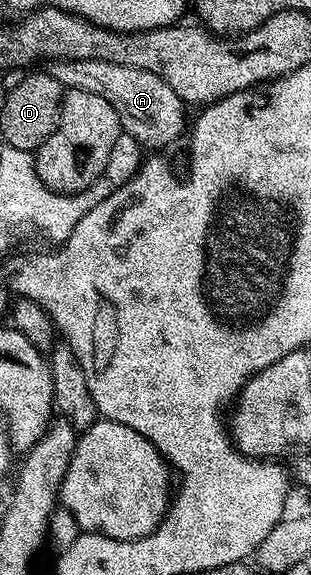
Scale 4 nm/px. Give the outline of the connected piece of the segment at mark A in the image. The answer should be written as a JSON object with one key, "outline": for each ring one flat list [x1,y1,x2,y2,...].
{"outline":[[58,60,47,64,46,71,66,89,90,91,106,99,119,117,121,130,143,147,164,147,174,142,184,129,185,102,164,79,150,71,106,60]]}

